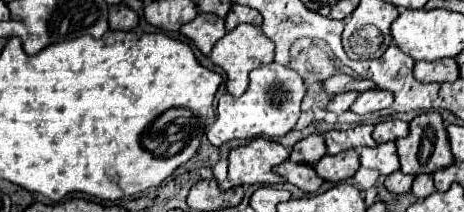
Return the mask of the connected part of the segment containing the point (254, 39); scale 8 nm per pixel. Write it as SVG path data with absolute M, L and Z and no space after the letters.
M242 23L234 31L228 31L222 39L218 39L218 43L214 45L214 49L210 53L210 59L214 65L224 69L228 93L234 97L240 97L240 95L244 95L244 91L248 89L248 83L250 83L248 73L256 67L262 67L262 65L268 65L274 61L274 43L262 33L260 27Z

